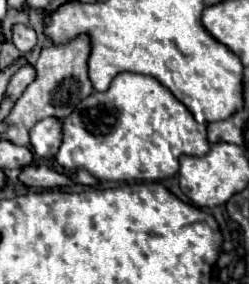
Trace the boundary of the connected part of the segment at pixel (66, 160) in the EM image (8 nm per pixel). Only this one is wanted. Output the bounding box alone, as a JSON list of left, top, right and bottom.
[57,72,209,182]

